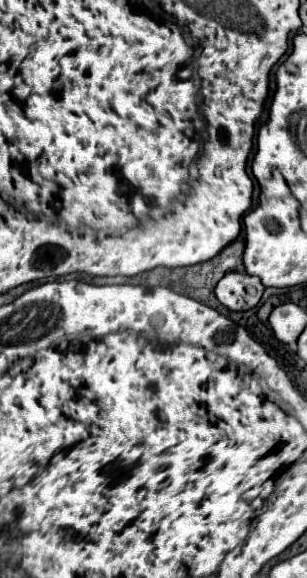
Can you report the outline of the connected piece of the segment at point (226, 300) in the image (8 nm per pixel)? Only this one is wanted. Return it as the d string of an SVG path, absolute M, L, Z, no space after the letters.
M226 272L224 278L216 286L218 300L228 310L250 310L254 308L264 292L264 284L258 276L240 274L240 272Z

